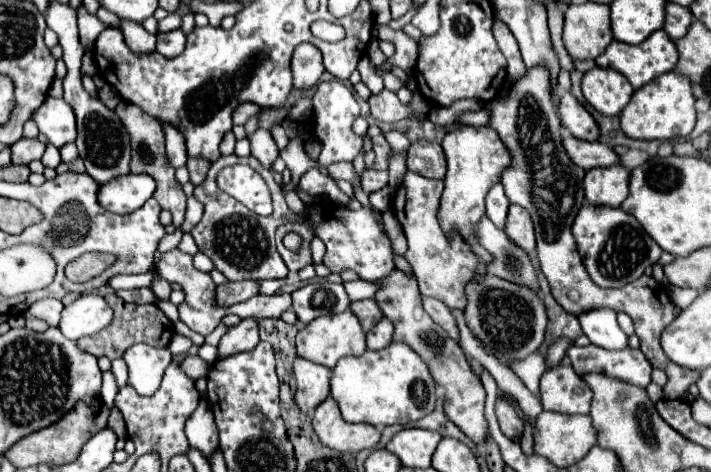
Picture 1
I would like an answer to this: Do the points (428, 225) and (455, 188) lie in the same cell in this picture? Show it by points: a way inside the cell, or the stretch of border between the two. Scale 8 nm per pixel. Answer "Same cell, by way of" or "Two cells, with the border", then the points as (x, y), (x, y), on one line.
Two cells, with the border (444, 179), (445, 188), (442, 192), (437, 219), (440, 219), (441, 227), (445, 230), (445, 233), (450, 234)

